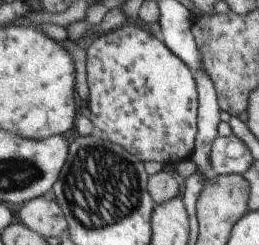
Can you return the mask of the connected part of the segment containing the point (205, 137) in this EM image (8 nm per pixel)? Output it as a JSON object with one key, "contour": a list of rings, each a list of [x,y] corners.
{"contour":[[[203,69],[195,75],[198,81],[198,97],[200,107],[198,108],[198,137],[194,153],[191,158],[202,170],[204,179],[211,179],[211,153],[215,141],[220,137],[219,125],[221,122],[221,107],[215,85]]]}

